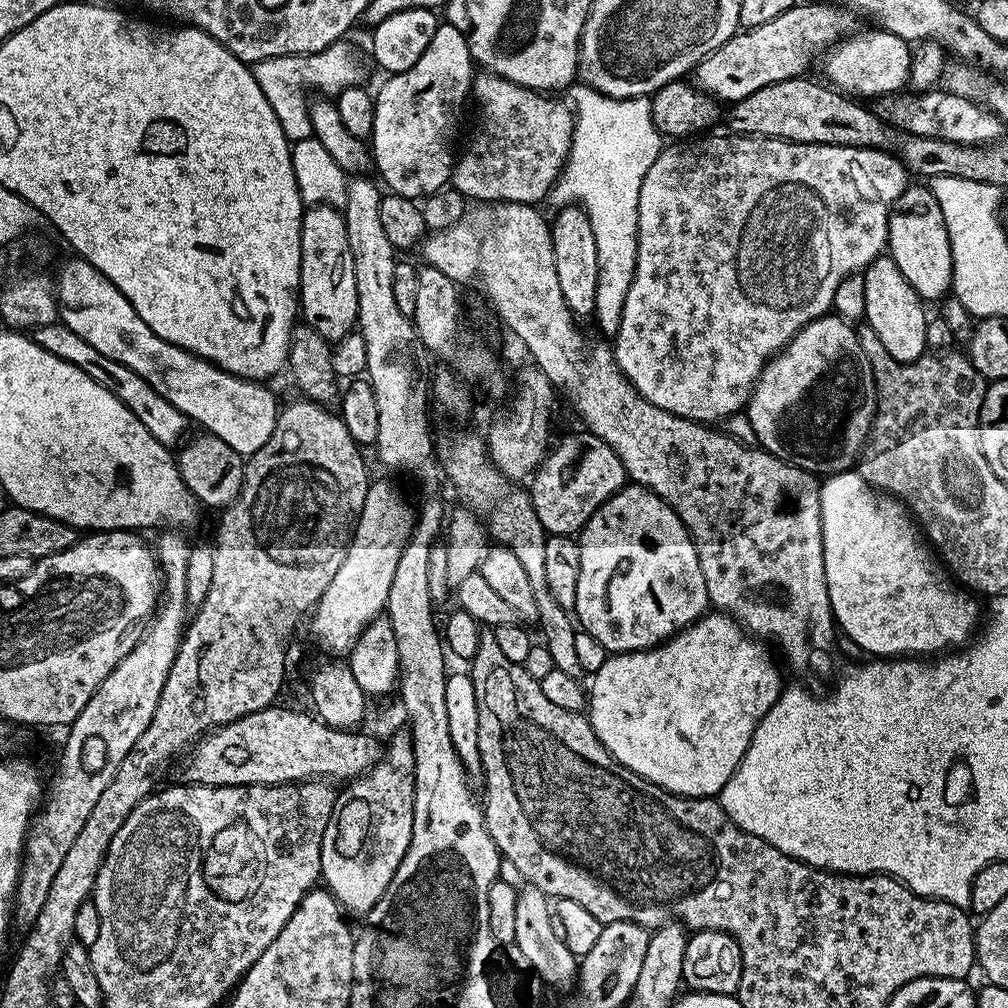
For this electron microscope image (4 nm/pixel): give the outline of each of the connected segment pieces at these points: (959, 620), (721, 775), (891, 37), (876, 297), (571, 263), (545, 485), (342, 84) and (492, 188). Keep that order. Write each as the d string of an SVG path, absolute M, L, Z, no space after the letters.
M849 470L833 472L821 483L820 509L822 510L822 546L824 547L824 561L826 562L826 590L832 607L832 619L838 625L839 631L841 628L862 651L869 652L867 654L869 657L916 658L921 654L944 654L949 650L959 650L965 647L977 635L982 624L980 608L976 605L975 600L977 597L969 594L953 579L947 567L938 559L937 553L930 547L919 523L901 500L897 500L895 496L889 496L887 492L882 492L879 488L870 486L870 482L866 482L860 476L859 471Z
M712 610L701 616L699 620L695 620L690 627L683 628L682 631L654 648L646 648L643 652L618 652L609 655L608 660L602 662L602 666L590 676L592 688L590 684L590 695L586 700L586 715L592 724L594 734L619 764L626 766L634 774L654 782L659 788L673 792L676 796L719 797L726 782L730 782L734 770L738 770L738 766L750 746L750 738L754 734L758 722L762 722L762 718L766 718L770 706L774 706L774 702L782 691L780 668L772 661L771 654L763 647L767 648L759 639L749 635L737 620L733 620L731 616L719 610Z
M883 30L871 31L849 35L823 57L823 79L831 87L856 98L879 98L899 93L903 89L900 87L908 84L908 71L914 55L909 41Z
M891 255L879 256L874 263L862 273L864 289L866 290L866 310L864 320L867 327L872 329L875 339L888 351L890 358L903 364L917 360L926 352L926 326L929 317L924 316L925 301L906 282L902 270L892 261Z
M579 205L559 209L551 221L556 271L568 309L578 318L591 317L596 309L597 278L600 267L597 262L597 242L589 216Z
M579 430L573 436L564 436L560 441L551 445L550 451L540 461L536 471L530 477L530 495L534 514L538 514L538 522L542 522L545 532L549 536L571 536L575 537L583 528L584 523L598 511L613 494L625 487L628 480L628 472L622 466L618 454L602 442L593 432Z
M344 42L331 44L318 54L266 58L251 65L262 94L266 94L266 102L270 102L270 110L274 110L289 141L295 142L312 136L312 123L308 117L309 97L304 96L304 88L317 88L320 91L317 93L335 98L342 90L355 88L361 83L360 60L346 45Z
M480 72L473 77L473 101L478 108L478 122L471 136L468 148L455 157L450 179L451 187L458 189L465 199L474 202L504 202L540 204L551 195L557 178L568 160L572 145L575 115L573 109L544 95L536 89L518 86L508 79L490 72Z

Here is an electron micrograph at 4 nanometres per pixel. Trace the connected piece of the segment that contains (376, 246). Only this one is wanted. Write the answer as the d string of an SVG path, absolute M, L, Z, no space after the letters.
M367 175L348 180L346 200L342 207L346 234L350 237L350 254L354 254L354 278L358 278L358 318L360 337L366 342L367 383L378 406L378 434L374 449L388 468L424 476L434 468L434 431L428 421L430 388L424 385L412 351L418 348L413 321L398 310L394 298L394 266L398 251L386 238L379 209L381 185Z

